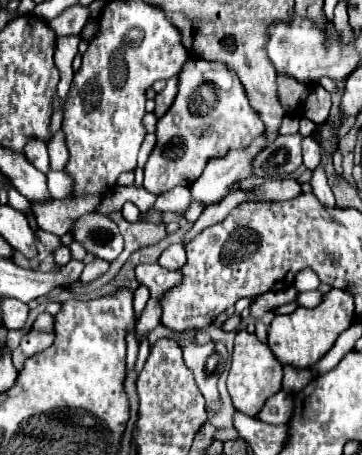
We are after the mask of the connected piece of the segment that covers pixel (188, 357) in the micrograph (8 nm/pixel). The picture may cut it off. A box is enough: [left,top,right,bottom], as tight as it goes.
[174,330,228,412]

